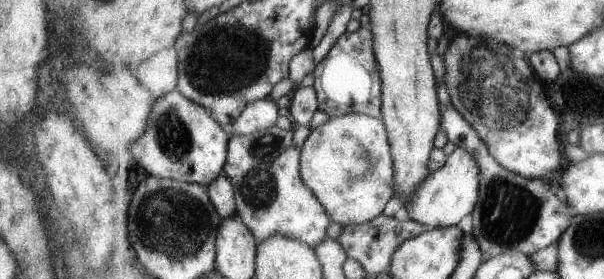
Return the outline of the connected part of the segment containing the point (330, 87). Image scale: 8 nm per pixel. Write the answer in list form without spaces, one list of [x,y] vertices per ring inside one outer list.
[[[359,28],[353,33],[346,31],[327,53],[326,58],[317,64],[313,73],[316,77],[314,87],[318,93],[320,111],[326,112],[329,117],[356,112],[382,119],[383,77],[377,55],[375,55],[374,34],[369,28]]]

